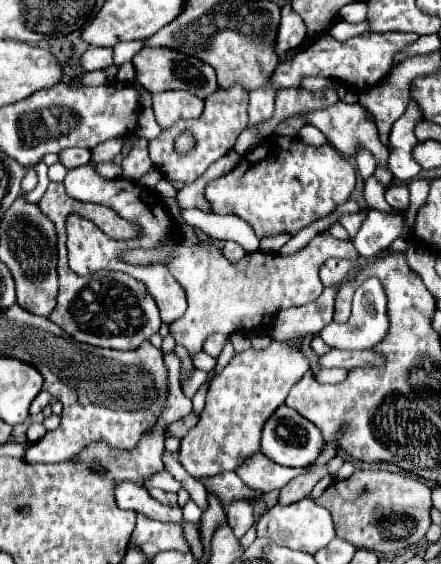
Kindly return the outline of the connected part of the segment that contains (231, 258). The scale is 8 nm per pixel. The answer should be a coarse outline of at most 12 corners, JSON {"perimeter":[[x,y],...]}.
{"perimeter":[[234,242],[222,246],[228,262],[238,262],[246,252]]}

